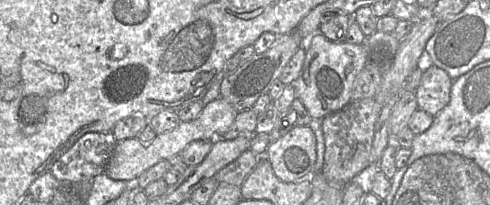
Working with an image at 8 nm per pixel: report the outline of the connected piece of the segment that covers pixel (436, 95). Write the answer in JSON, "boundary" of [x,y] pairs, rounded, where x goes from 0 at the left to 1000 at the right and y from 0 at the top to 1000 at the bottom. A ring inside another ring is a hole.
{"boundary":[[[890,317],[867,341],[847,444],[853,537],[890,566],[918,493],[924,395],[908,341]]]}

